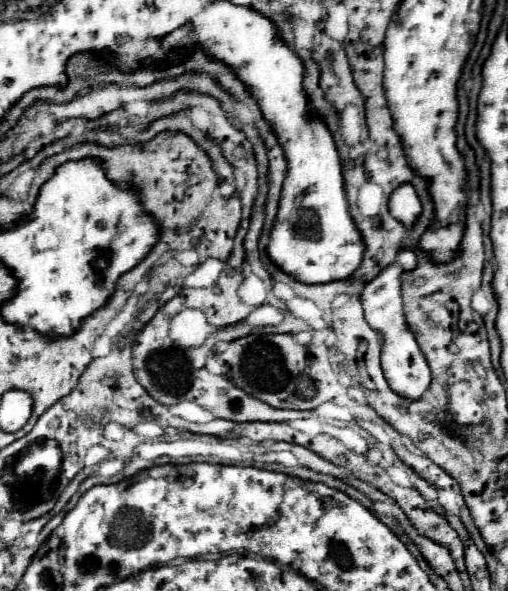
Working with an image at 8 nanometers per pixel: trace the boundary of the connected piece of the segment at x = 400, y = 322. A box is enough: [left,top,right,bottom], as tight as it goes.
[360,251,430,403]

